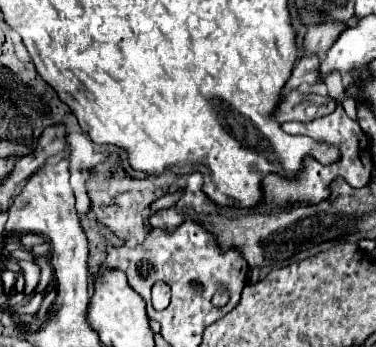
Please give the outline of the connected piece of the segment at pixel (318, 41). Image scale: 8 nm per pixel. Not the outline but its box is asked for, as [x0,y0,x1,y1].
[304,16,359,58]

